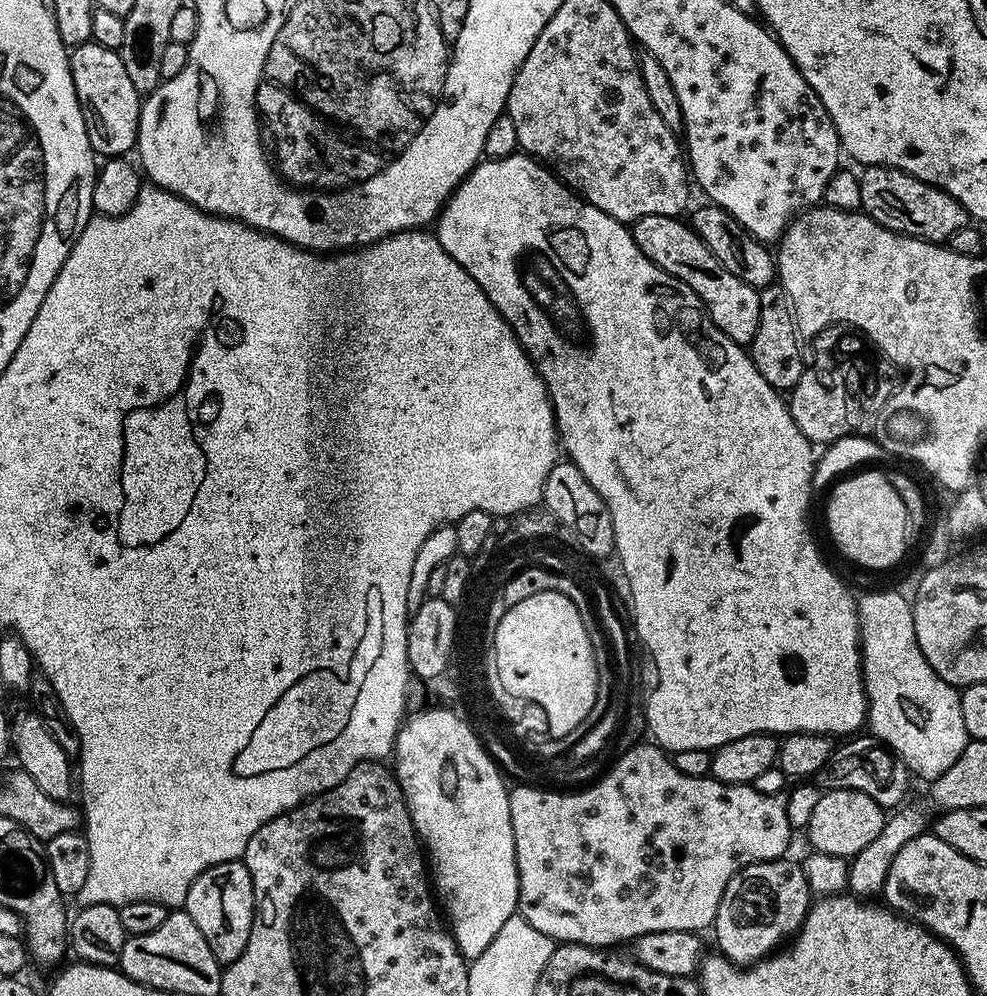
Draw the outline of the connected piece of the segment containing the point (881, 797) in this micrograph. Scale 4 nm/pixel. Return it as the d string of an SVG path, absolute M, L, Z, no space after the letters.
M856 734L837 747L832 761L822 773L822 780L825 780L828 788L849 788L870 794L870 798L874 798L880 808L895 810L906 800L904 795L908 792L908 784L904 781L904 776L906 777L905 769L898 763L891 748L887 748L871 734Z

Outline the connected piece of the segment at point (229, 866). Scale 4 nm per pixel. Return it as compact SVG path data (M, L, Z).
M243 859L222 862L198 874L186 894L183 906L183 911L194 918L194 926L202 930L202 938L206 938L210 954L214 954L214 958L222 966L233 964L242 954L242 950L246 950L246 942L250 942L255 909L254 886L250 870L246 870Z

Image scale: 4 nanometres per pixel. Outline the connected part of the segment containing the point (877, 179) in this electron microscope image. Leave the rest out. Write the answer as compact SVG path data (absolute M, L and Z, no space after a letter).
M868 166L859 173L862 202L860 208L872 220L877 220L883 228L906 236L916 236L919 240L946 242L958 230L969 227L968 211L950 194L932 184L922 182L897 168Z

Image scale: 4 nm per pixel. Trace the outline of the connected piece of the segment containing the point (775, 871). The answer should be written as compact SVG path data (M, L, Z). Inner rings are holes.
M788 859L754 862L738 870L738 874L734 874L730 882L726 882L726 894L722 894L722 902L718 902L714 931L716 931L716 944L720 947L717 948L719 955L726 957L731 964L741 966L757 964L760 960L772 955L785 942L791 941L804 924L814 897L808 889L803 867L797 861L795 864L794 861Z

